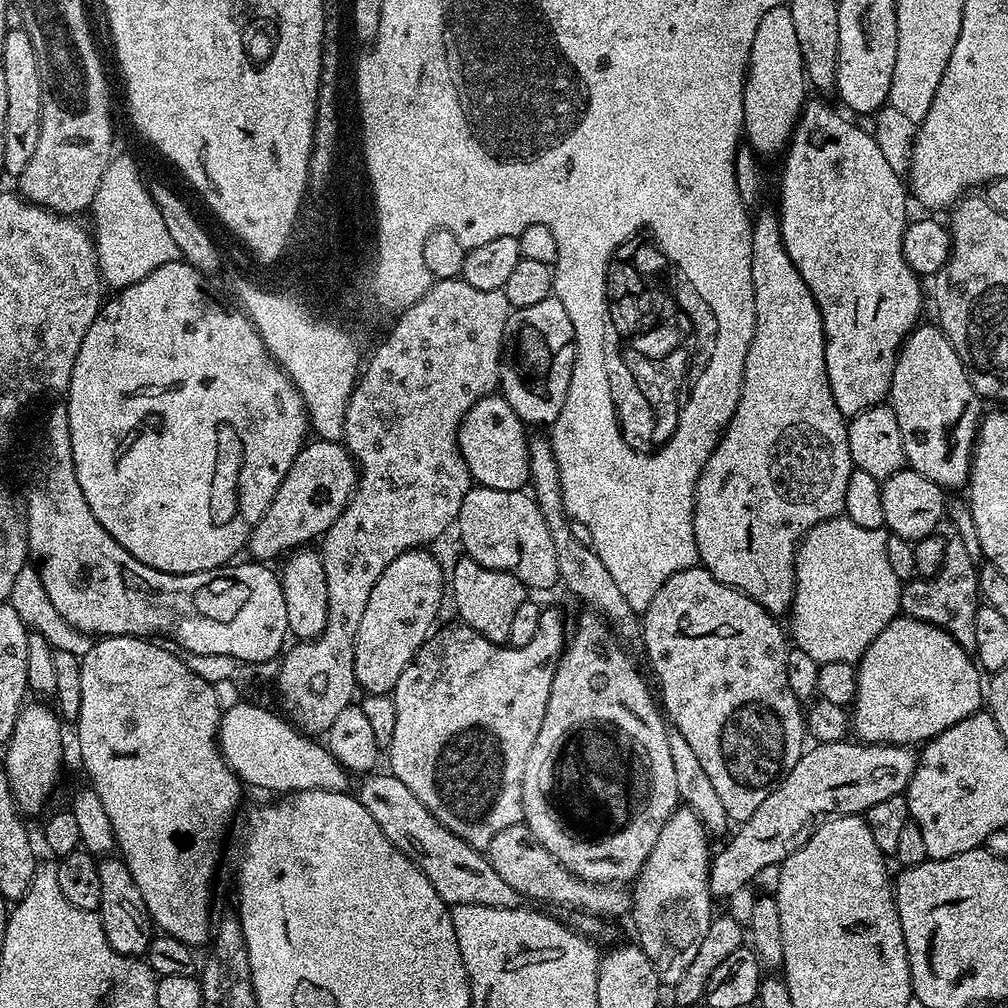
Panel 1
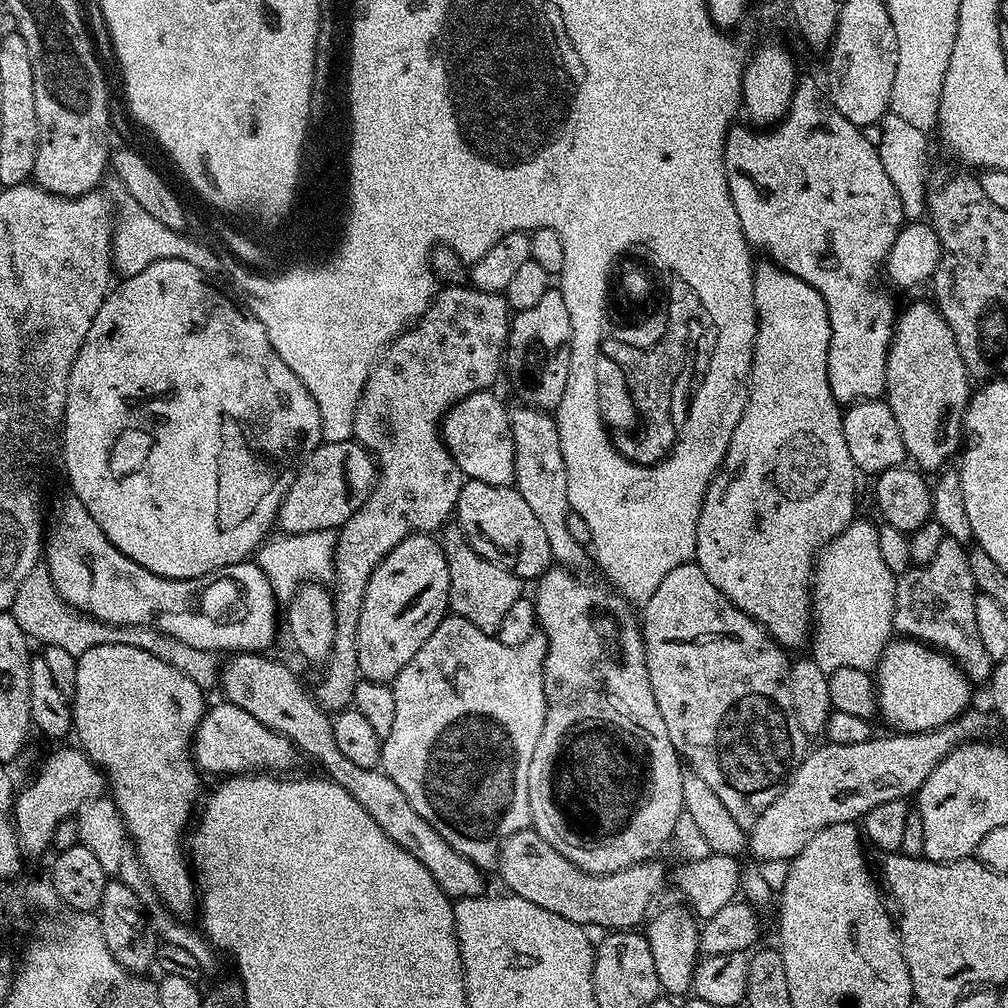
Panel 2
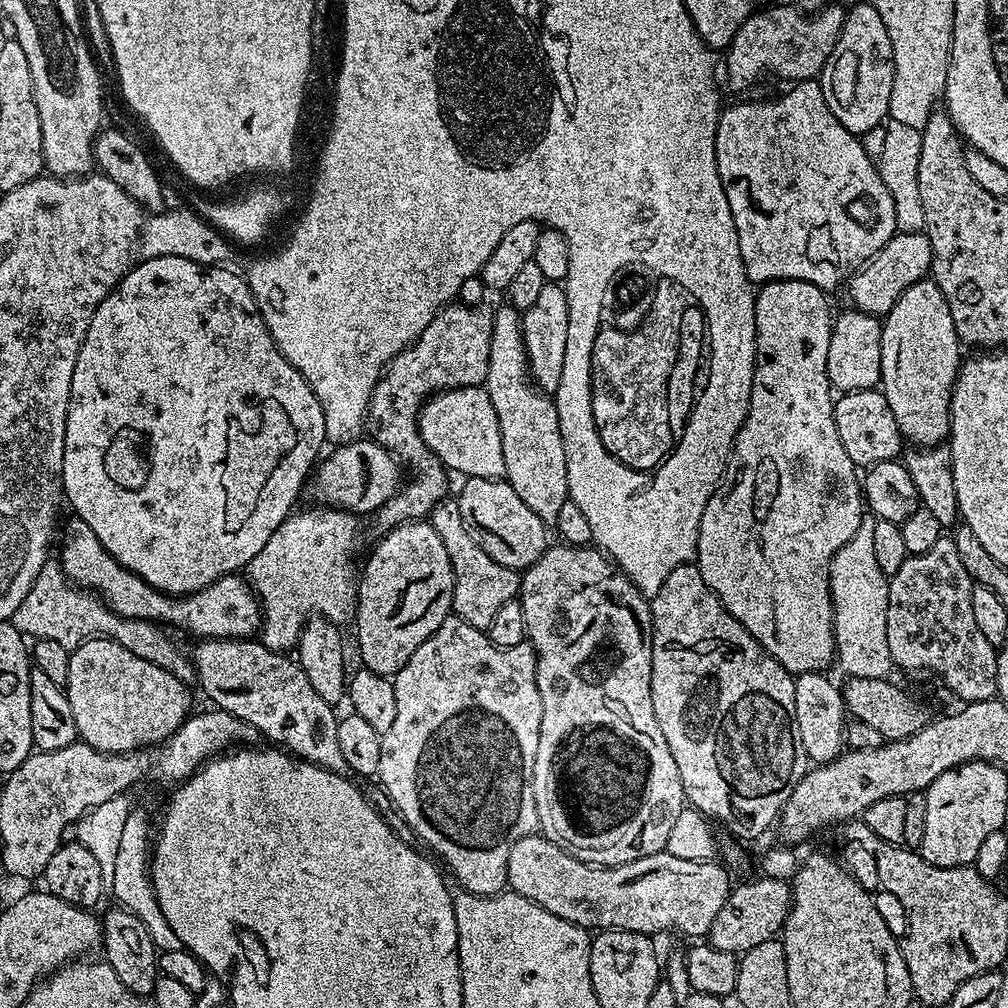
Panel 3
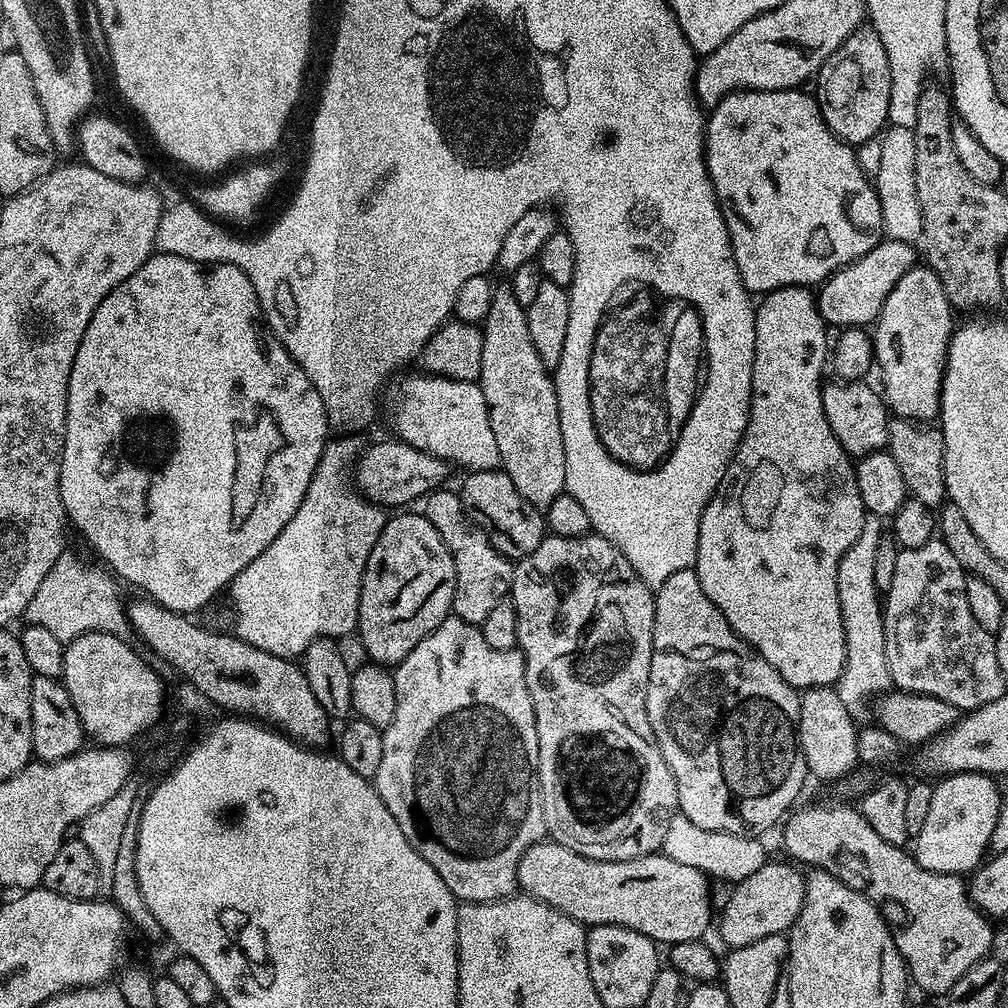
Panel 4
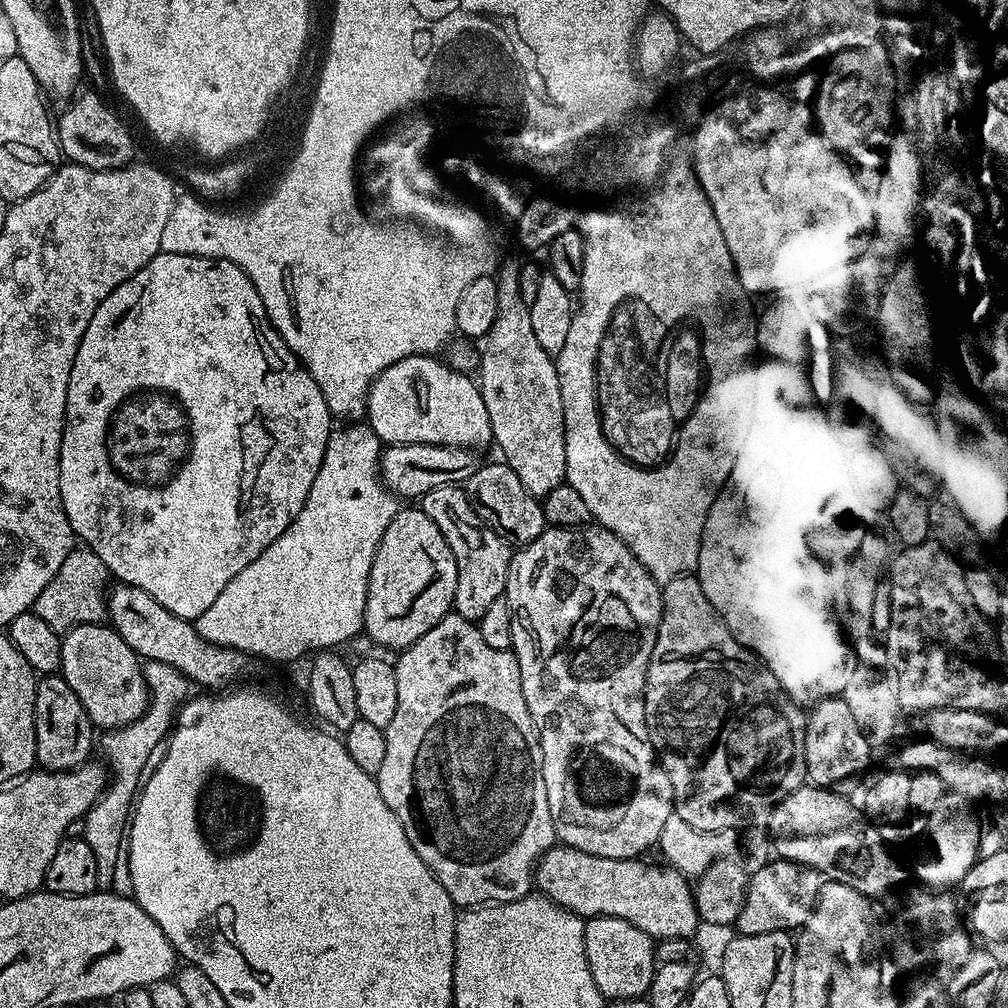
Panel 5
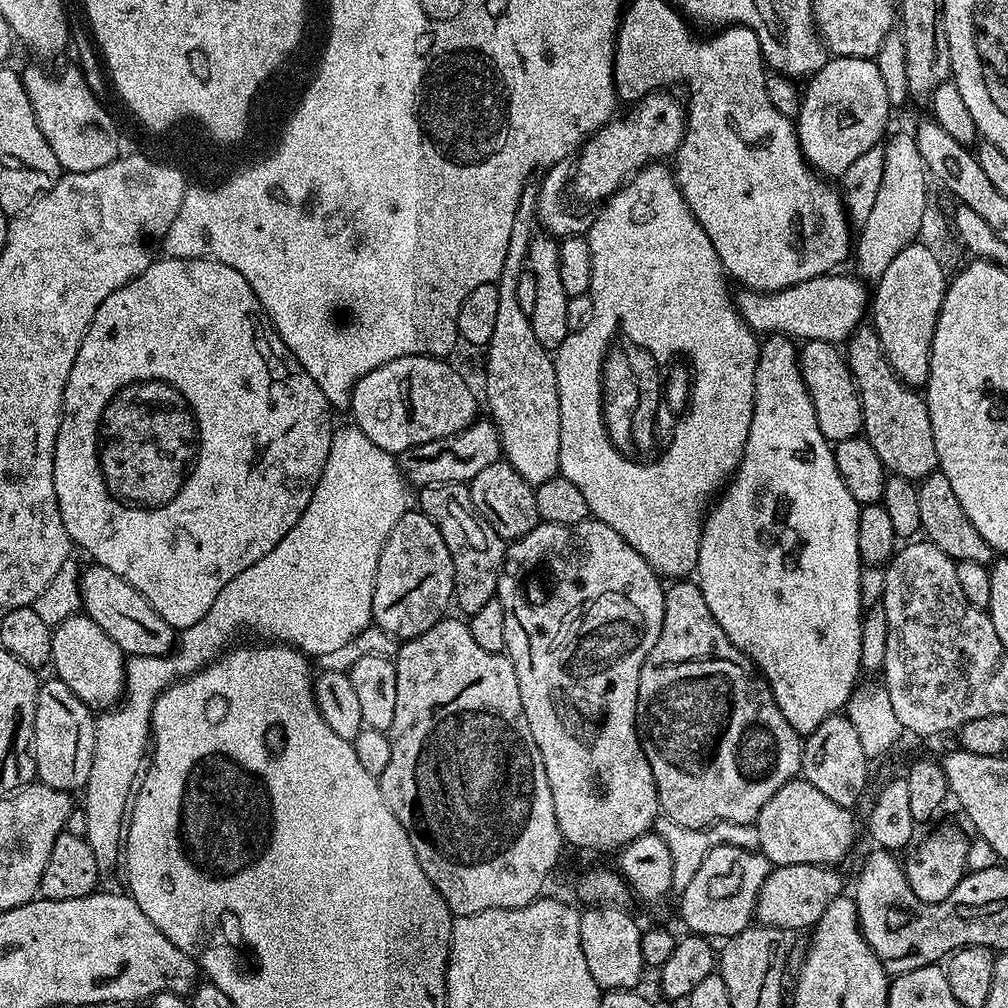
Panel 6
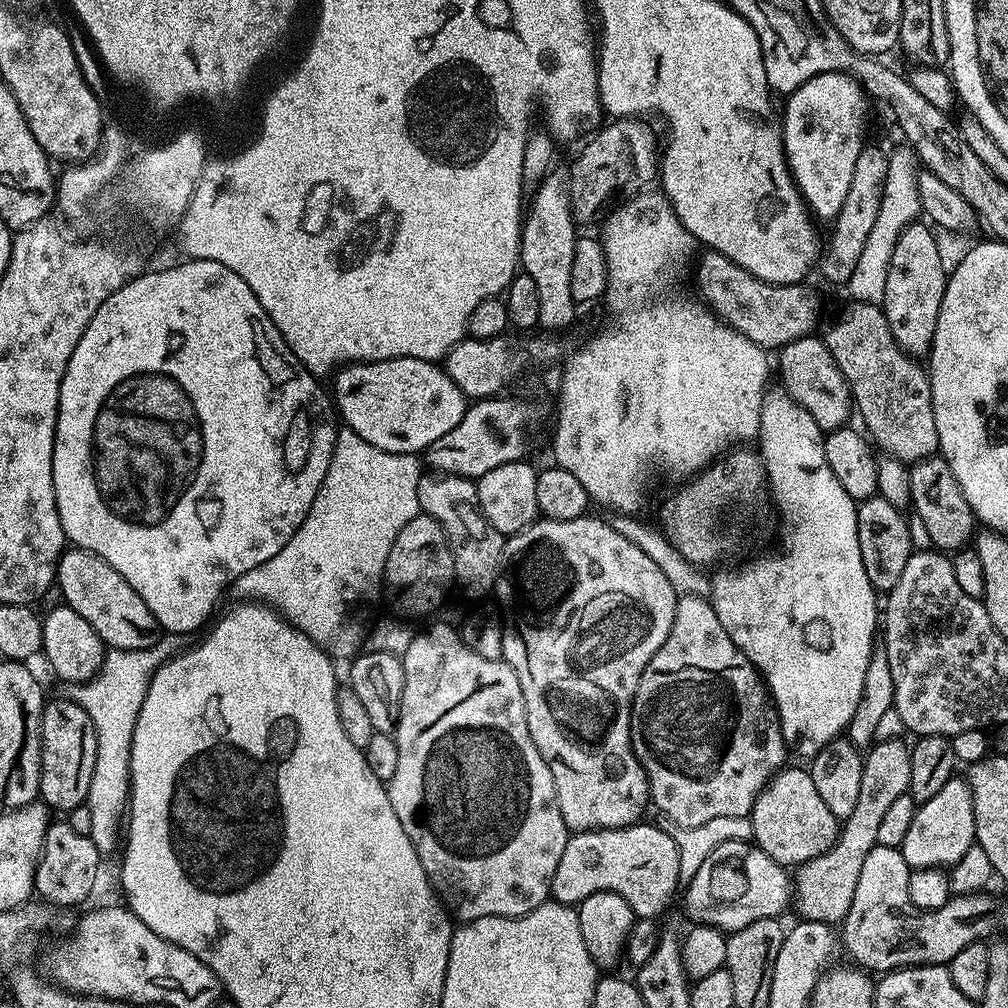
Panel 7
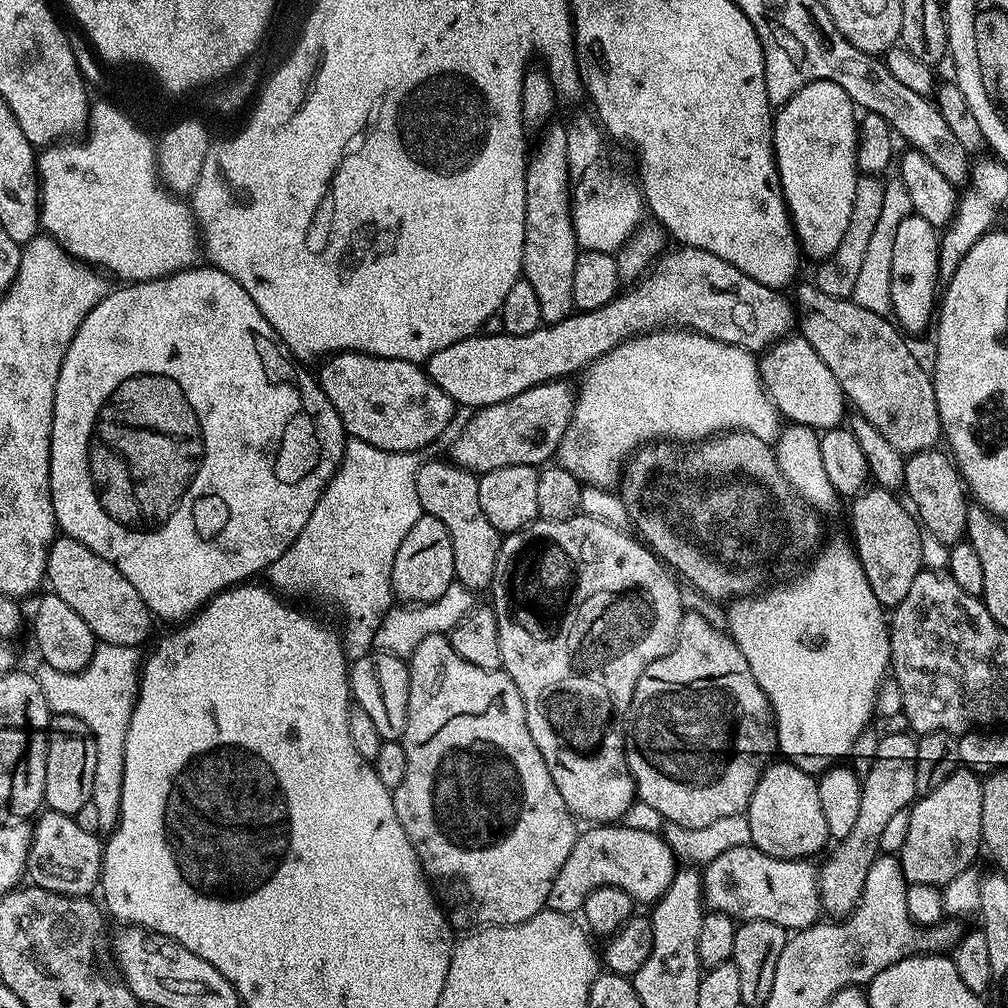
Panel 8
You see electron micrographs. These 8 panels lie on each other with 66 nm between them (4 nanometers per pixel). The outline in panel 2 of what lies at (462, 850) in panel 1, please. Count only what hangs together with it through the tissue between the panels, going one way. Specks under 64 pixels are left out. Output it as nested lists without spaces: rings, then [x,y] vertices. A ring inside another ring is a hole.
[[[238,652],[229,655],[223,661],[219,669],[219,690],[224,691],[223,699],[234,706],[242,706],[246,714],[258,718],[264,726],[270,726],[278,734],[293,742],[301,753],[306,752],[312,759],[324,767],[323,775],[332,780],[354,802],[358,802],[382,826],[382,830],[387,834],[395,844],[402,846],[406,854],[414,854],[426,870],[430,870],[430,878],[438,882],[438,886],[450,898],[461,900],[471,896],[485,895],[484,888],[485,873],[470,858],[458,854],[414,806],[398,790],[394,778],[390,778],[379,767],[363,768],[354,766],[342,750],[338,750],[338,742],[334,739],[334,726],[332,725],[333,717],[325,712],[316,702],[316,697],[307,688],[286,665],[280,660],[271,660],[268,654],[258,652]],[[228,660],[228,661],[226,661]]]

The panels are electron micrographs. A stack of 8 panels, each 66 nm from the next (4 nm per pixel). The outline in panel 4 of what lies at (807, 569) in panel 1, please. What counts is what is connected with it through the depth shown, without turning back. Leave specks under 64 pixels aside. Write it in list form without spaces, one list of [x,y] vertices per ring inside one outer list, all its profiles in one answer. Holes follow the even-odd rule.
[[[865,515],[862,534],[838,566],[838,598],[844,623],[844,642],[848,645],[846,670],[839,678],[838,691],[846,710],[857,722],[864,722],[870,716],[869,701],[893,687],[890,666],[886,666],[882,594],[874,582],[874,556],[882,537],[880,524],[881,517]]]

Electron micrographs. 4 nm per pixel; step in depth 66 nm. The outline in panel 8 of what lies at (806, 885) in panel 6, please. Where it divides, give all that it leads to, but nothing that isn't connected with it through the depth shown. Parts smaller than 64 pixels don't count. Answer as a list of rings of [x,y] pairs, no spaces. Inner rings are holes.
[[[907,731],[888,732],[876,744],[876,757],[868,768],[868,773],[863,773],[860,793],[862,802],[858,805],[858,818],[850,829],[850,834],[835,845],[832,857],[818,868],[818,896],[820,892],[820,904],[829,912],[832,918],[847,918],[856,909],[856,903],[860,901],[860,895],[866,882],[866,874],[873,861],[880,852],[880,839],[882,829],[886,822],[890,822],[890,814],[907,809],[917,799],[918,793],[914,786],[914,770],[916,769],[916,740]]]

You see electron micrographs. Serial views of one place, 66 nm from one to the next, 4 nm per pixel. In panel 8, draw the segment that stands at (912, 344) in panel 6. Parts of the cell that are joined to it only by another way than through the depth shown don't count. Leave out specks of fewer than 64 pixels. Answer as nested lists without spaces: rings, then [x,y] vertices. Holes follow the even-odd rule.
[[[910,215],[902,218],[898,225],[898,235],[894,237],[894,258],[890,262],[890,302],[892,303],[891,315],[901,333],[929,331],[934,320],[934,313],[938,308],[938,290],[936,287],[942,284],[940,274],[940,236],[938,230],[926,218],[918,215]]]

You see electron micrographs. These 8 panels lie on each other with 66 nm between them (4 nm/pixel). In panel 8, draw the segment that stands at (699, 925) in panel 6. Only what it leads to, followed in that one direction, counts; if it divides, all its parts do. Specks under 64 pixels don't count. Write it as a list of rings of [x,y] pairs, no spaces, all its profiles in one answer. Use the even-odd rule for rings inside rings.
[[[751,843],[725,847],[709,861],[702,872],[702,900],[713,913],[727,916],[736,922],[746,920],[769,920],[780,924],[785,930],[800,929],[800,896],[813,895],[814,868],[804,860],[779,860],[765,852],[759,852]]]

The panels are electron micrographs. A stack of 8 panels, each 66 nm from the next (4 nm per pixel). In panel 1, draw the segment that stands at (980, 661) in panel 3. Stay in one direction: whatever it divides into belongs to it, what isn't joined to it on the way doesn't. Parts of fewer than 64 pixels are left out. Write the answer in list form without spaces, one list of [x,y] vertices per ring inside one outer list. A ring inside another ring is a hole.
[[[957,538],[946,543],[946,554],[938,574],[927,578],[913,578],[900,589],[900,611],[903,615],[930,622],[946,630],[970,654],[975,653],[974,614],[978,607],[980,587],[978,586],[978,566],[970,560],[969,551]]]

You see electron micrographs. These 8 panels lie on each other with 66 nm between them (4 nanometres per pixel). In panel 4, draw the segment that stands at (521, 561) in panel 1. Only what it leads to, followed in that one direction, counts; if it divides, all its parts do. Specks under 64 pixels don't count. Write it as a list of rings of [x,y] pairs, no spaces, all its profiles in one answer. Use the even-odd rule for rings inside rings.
[[[502,470],[494,472],[468,472],[465,475],[462,499],[468,516],[490,538],[490,542],[503,556],[515,562],[534,554],[546,535],[546,520],[541,509],[535,508],[518,490]]]

